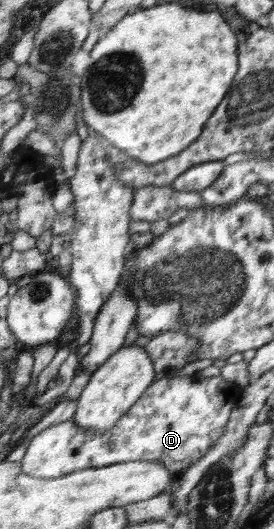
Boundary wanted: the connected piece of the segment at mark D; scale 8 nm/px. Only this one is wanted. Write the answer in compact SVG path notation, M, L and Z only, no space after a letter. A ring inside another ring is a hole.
M198 373L163 377L149 385L110 430L102 433L87 430L70 419L37 433L21 460L22 471L37 478L61 478L86 468L146 460L165 464L177 476L204 458L225 434L233 407L243 397L243 390L240 386L232 389L232 382L220 374L207 378Z

